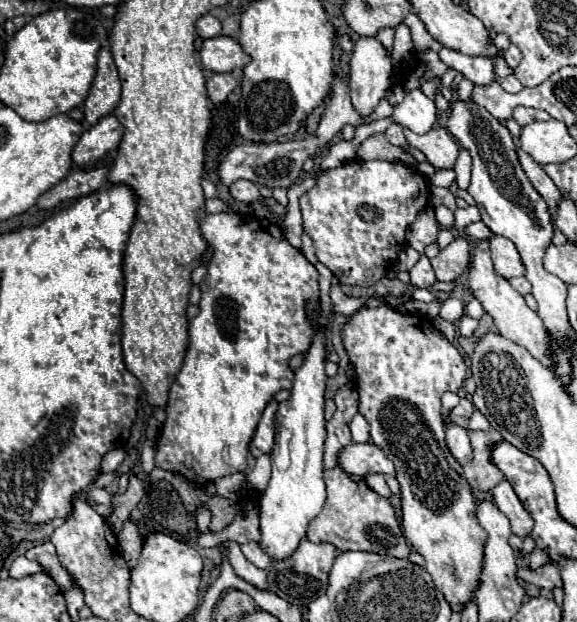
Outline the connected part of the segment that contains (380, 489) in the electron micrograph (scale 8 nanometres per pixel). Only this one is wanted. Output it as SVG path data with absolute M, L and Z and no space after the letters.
M369 474L365 480L367 480L369 488L375 490L379 496L391 498L391 490L389 490L389 486L385 484L385 476L383 476L383 474Z

